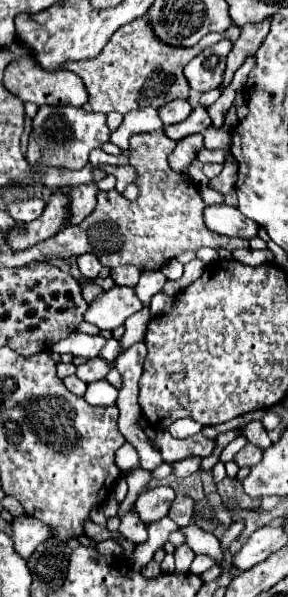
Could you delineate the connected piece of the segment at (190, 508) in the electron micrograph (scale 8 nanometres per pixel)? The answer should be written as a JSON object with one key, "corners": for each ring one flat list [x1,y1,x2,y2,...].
{"corners":[[176,497,168,517,178,525,178,527,186,527,192,523,192,515,194,515,194,501,190,497]]}

